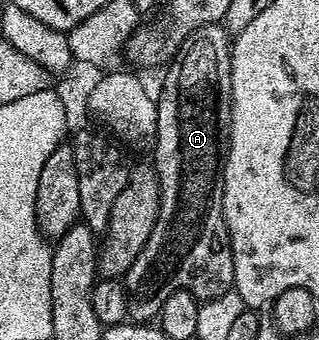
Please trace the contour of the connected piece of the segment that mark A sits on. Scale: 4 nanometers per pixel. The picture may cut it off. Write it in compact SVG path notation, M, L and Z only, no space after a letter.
M213 22L207 26L202 26L198 30L183 37L172 61L165 67L166 79L162 82L162 91L156 94L158 103L158 123L156 132L158 133L152 139L154 146L154 158L152 157L152 168L158 173L158 183L160 184L160 212L156 216L156 226L152 228L152 236L148 236L148 244L136 256L136 264L128 268L124 276L124 285L126 288L126 299L128 300L128 318L134 324L150 324L155 321L162 313L164 300L172 296L172 292L187 289L194 278L192 293L195 298L203 303L212 301L216 297L224 296L232 290L234 284L234 257L230 251L230 233L226 231L226 221L222 215L222 168L226 164L226 151L228 149L228 131L230 128L230 89L232 80L230 79L230 52L232 49L232 35L225 25Z

